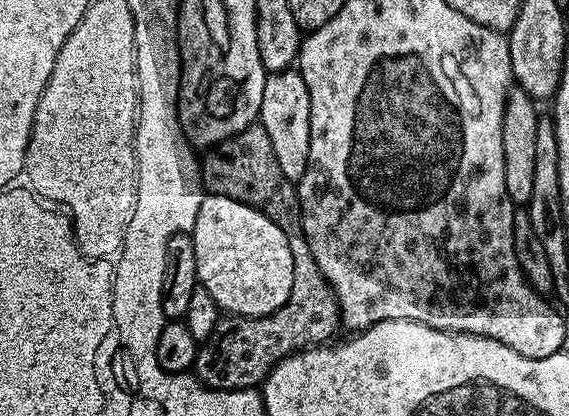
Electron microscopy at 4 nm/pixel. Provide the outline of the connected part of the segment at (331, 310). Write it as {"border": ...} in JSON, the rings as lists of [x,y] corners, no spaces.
{"border":[[[249,124],[245,130],[234,133],[228,140],[221,140],[214,148],[208,148],[201,156],[203,187],[216,196],[228,196],[237,202],[245,202],[264,212],[289,238],[289,250],[293,254],[293,290],[285,306],[268,316],[228,315],[217,322],[213,334],[199,345],[193,375],[206,388],[217,390],[258,389],[272,372],[292,352],[322,346],[341,328],[339,303],[321,274],[313,250],[303,236],[303,219],[299,213],[299,193],[296,185],[277,166],[273,158],[273,145],[262,124]]]}

